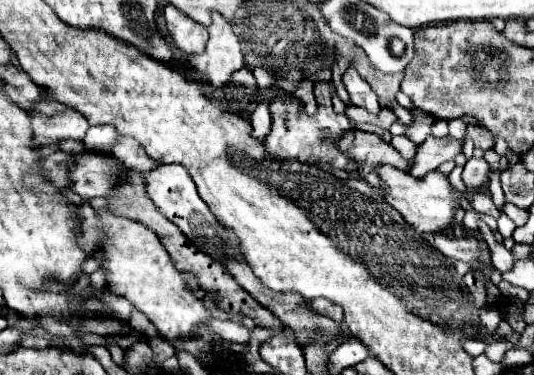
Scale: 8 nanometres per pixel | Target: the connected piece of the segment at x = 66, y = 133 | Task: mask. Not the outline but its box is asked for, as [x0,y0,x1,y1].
[31,97,87,147]

